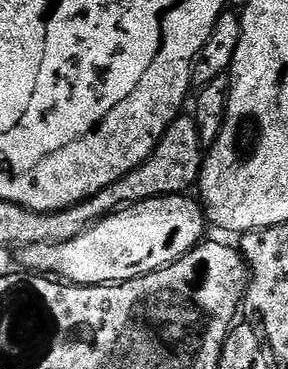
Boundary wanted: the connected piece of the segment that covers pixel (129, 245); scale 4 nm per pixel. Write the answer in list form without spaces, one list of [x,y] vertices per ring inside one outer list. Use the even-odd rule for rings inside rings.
[[[191,195],[159,196],[130,204],[92,224],[82,234],[70,238],[61,244],[26,244],[19,249],[18,260],[25,269],[37,274],[51,274],[69,284],[121,284],[124,280],[133,280],[173,264],[186,253],[191,252],[197,244],[205,239],[206,213],[199,199]]]

